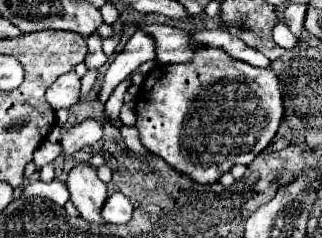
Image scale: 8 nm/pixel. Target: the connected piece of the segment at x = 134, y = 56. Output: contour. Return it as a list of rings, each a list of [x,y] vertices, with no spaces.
[[[137,28],[135,34],[125,44],[123,52],[119,52],[115,60],[111,62],[111,66],[107,68],[103,84],[101,84],[99,100],[107,102],[111,90],[119,82],[123,82],[135,68],[139,68],[143,62],[149,62],[149,60],[155,60],[155,40],[149,32]]]

